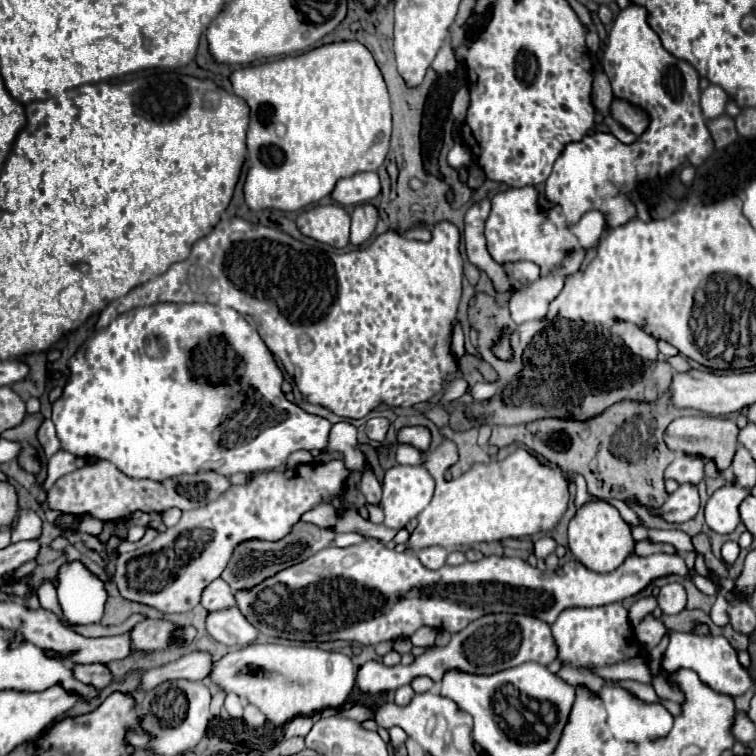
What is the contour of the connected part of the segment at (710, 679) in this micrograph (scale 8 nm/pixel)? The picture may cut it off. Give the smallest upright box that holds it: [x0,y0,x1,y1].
[661,632,751,698]

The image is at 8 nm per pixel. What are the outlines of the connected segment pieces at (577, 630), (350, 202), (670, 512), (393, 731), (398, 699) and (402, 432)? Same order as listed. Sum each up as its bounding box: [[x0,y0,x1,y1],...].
[[551,602,641,668],[331,172,381,206],[649,484,699,522],[389,726,409,750],[395,686,415,706],[397,426,431,452]]

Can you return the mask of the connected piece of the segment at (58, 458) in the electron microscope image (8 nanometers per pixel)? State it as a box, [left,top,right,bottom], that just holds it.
[37,450,85,490]

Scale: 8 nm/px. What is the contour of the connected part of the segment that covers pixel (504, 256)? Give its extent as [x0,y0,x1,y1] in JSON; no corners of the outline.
[485,186,575,276]

